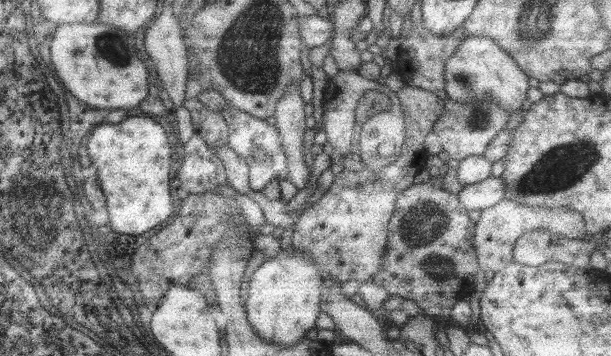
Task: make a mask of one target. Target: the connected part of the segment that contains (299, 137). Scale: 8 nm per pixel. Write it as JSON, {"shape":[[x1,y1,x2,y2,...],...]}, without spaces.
{"shape":[[289,84,284,89,284,93,275,103,273,119,275,119,275,129,279,132,279,139,285,158,287,158,287,173,285,179,290,181,298,190,305,187,308,180,309,169,303,161,303,137,305,137,305,114,303,114,303,99,299,97,299,89,295,84]]}

